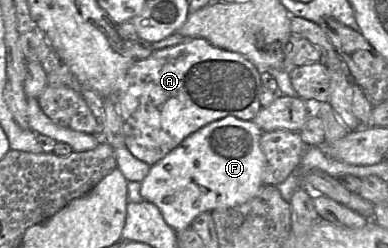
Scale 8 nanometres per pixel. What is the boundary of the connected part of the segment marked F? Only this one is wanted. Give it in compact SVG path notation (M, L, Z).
M227 116L207 124L189 135L151 166L149 173L141 182L141 196L160 209L165 222L176 232L191 228L194 219L201 213L247 202L263 187L265 155L260 148L262 133L263 131L252 120L240 120L234 116Z

